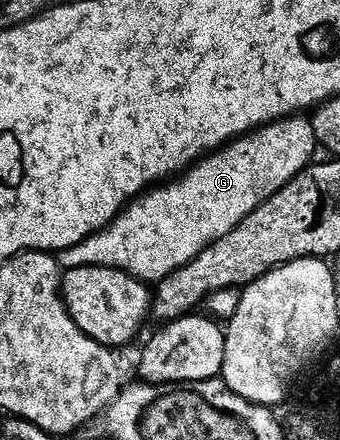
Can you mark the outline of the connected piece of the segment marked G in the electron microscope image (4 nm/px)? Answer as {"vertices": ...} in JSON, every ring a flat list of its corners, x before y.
{"vertices":[[281,117,262,126,256,133,240,136,216,153,192,164,180,177,164,185,154,186,148,193,130,202,104,231,72,248,72,262,77,265,116,267,118,271,127,271,142,281,160,281,187,265,214,239,222,239,224,235,234,231,249,214,257,210,266,198,265,187,274,186,273,179,294,179,300,171,314,162,313,154,316,151,319,151,319,144,308,118]]}

